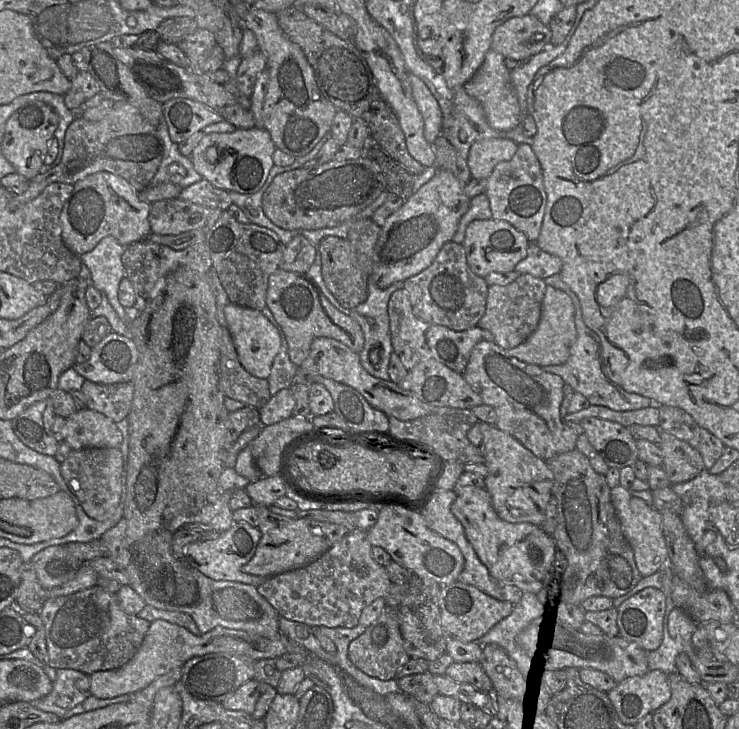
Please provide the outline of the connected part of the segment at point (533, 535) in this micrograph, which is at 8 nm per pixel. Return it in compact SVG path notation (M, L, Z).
M463 486L457 489L451 513L461 523L481 563L497 581L516 586L523 593L535 593L556 580L552 572L552 561L557 548L551 535L538 525L502 520L495 512L486 488Z

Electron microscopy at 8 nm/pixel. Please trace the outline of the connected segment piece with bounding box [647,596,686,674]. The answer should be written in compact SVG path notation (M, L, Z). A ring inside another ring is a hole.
M667 596L662 644L657 650L648 652L647 655L650 671L661 670L666 674L675 673L677 671L676 658L679 654L686 652L684 646L676 642L669 634L669 615L675 607L671 596Z

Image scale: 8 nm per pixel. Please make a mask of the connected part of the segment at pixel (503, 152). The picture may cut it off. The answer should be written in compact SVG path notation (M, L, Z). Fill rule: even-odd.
M490 138L474 142L467 158L471 177L487 179L495 166L509 160L517 149L517 143L506 138Z

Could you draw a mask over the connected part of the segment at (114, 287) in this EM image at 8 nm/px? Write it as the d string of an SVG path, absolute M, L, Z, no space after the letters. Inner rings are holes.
M106 236L93 250L79 257L90 270L91 284L107 296L120 319L130 327L132 320L136 319L141 311L134 306L124 308L118 299L118 287L125 277L121 260L124 251L125 247L119 244L113 236Z

